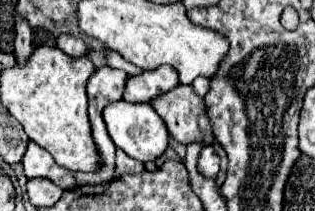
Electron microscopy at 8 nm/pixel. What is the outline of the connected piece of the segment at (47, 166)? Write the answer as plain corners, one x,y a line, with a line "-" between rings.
29,141
27,151
23,155
23,167
25,167
25,175
27,179
33,177
49,177
51,181
57,181
57,185
61,185
61,189
71,189
75,187
73,183
73,173
69,169
59,167
51,153
45,151
43,147
37,147
33,141

